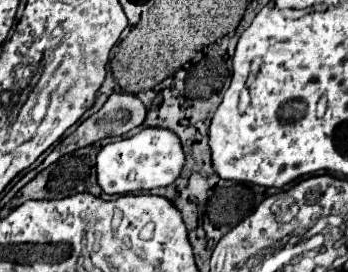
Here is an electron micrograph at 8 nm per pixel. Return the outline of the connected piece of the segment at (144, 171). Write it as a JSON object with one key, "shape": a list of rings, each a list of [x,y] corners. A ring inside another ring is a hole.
{"shape":[[[145,127],[137,135],[105,145],[97,155],[97,181],[109,195],[125,195],[171,185],[185,169],[185,151],[181,139],[165,127]]]}

